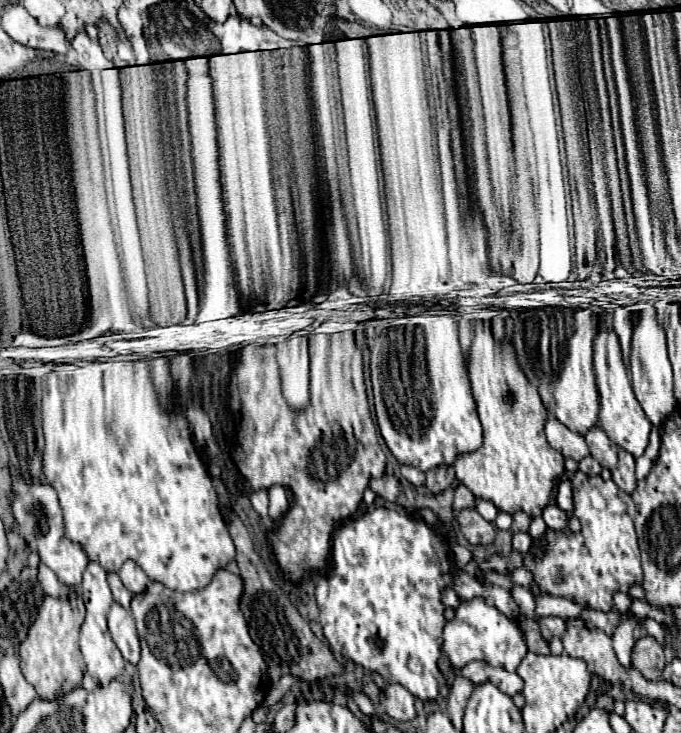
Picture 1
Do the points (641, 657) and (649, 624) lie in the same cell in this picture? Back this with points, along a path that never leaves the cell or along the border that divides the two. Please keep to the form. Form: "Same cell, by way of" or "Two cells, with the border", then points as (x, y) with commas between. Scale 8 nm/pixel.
Two cells, with the border (647, 634), (654, 637), (654, 639), (656, 639), (656, 641), (658, 641), (658, 643), (661, 643), (663, 646)

